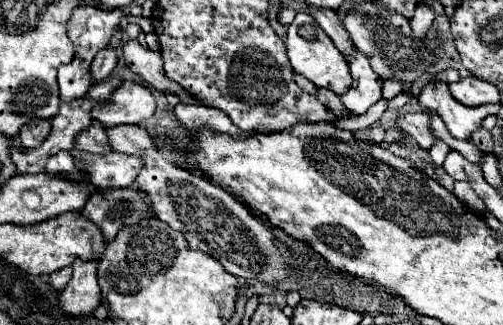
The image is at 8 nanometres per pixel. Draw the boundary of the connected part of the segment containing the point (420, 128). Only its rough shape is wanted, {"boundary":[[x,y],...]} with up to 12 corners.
{"boundary":[[405,114],[397,126],[425,150],[437,140],[429,114]]}

